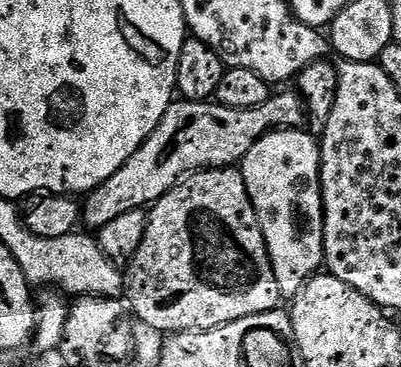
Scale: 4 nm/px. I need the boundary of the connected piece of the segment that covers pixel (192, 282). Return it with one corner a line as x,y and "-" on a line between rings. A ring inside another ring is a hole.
239,168
197,170
155,201
147,214
141,248
125,267
125,302
138,321
140,318
163,336
184,334
186,330
212,330
280,305
269,248

